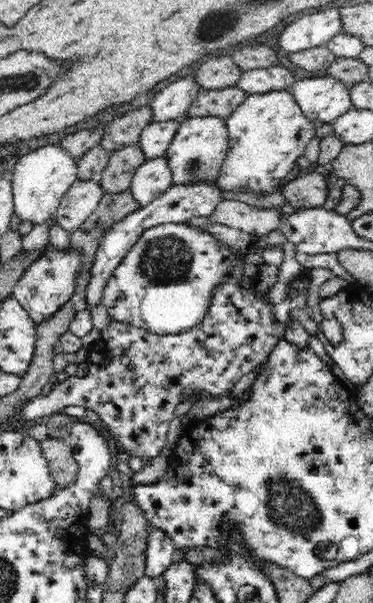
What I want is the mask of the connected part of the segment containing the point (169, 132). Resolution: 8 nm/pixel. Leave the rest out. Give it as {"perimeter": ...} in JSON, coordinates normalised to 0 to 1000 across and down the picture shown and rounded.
{"perimeter":[[[501,184],[456,194],[445,201],[408,201],[402,202],[378,221],[373,239],[381,240],[381,249],[391,255],[394,264],[432,260],[448,255],[458,234],[477,221],[480,207],[501,199],[507,191]]]}

